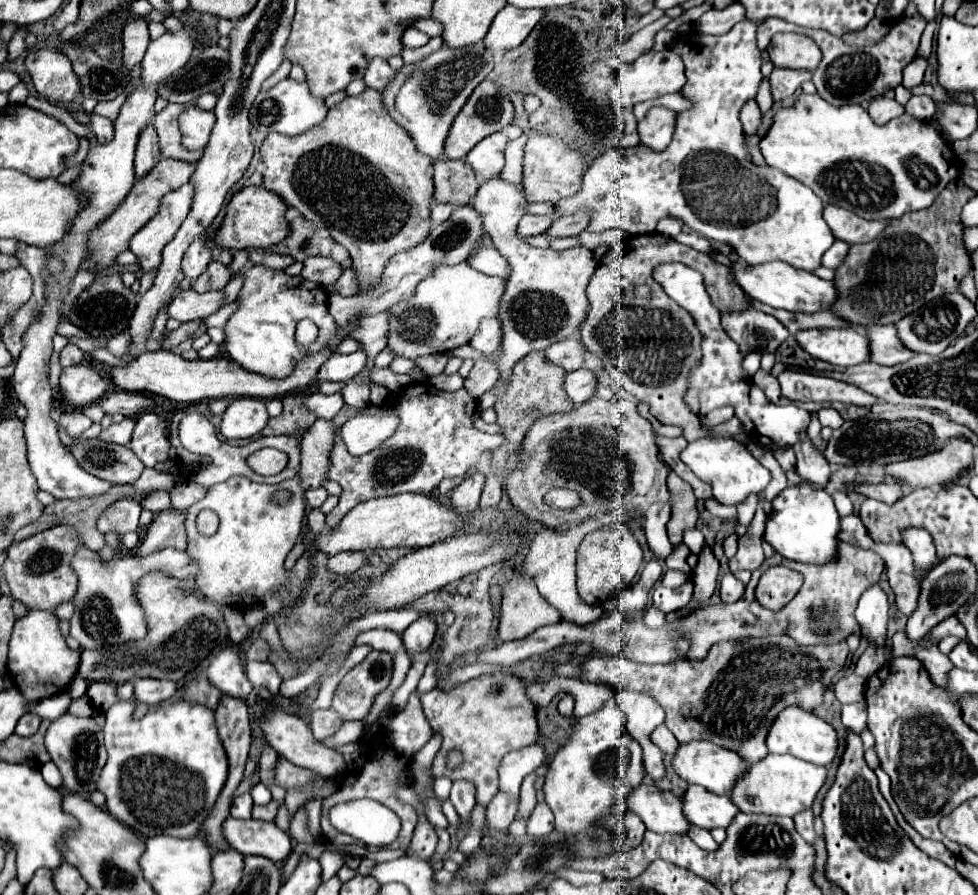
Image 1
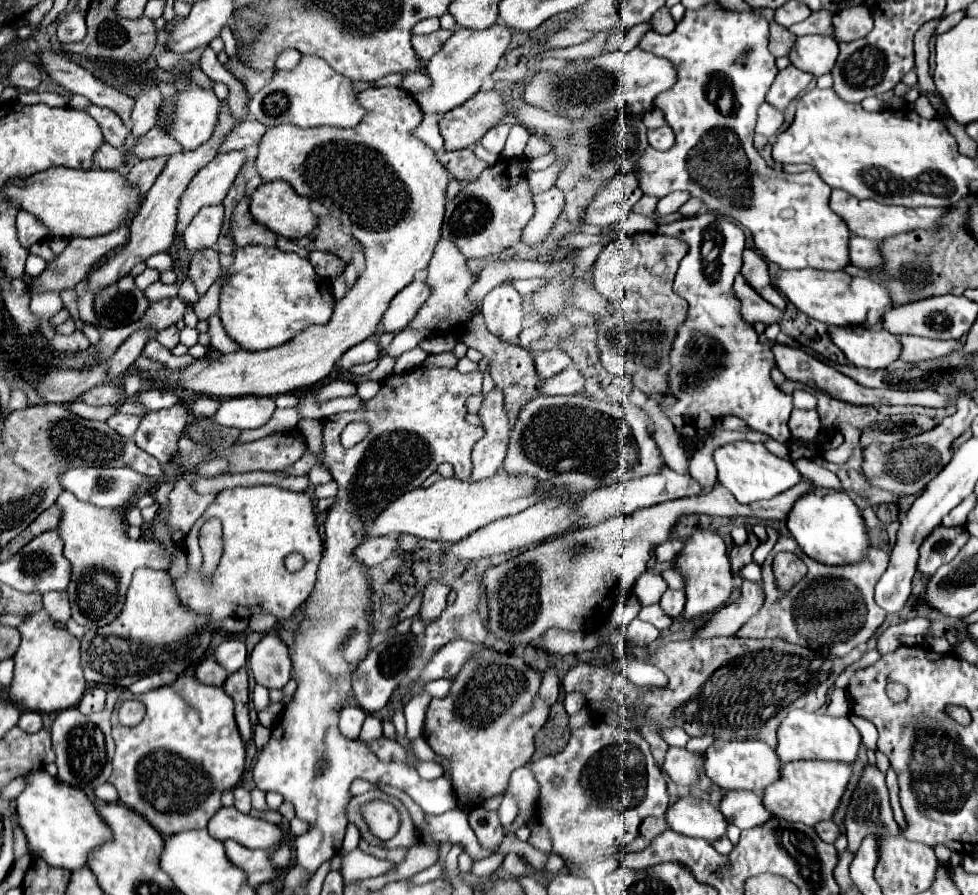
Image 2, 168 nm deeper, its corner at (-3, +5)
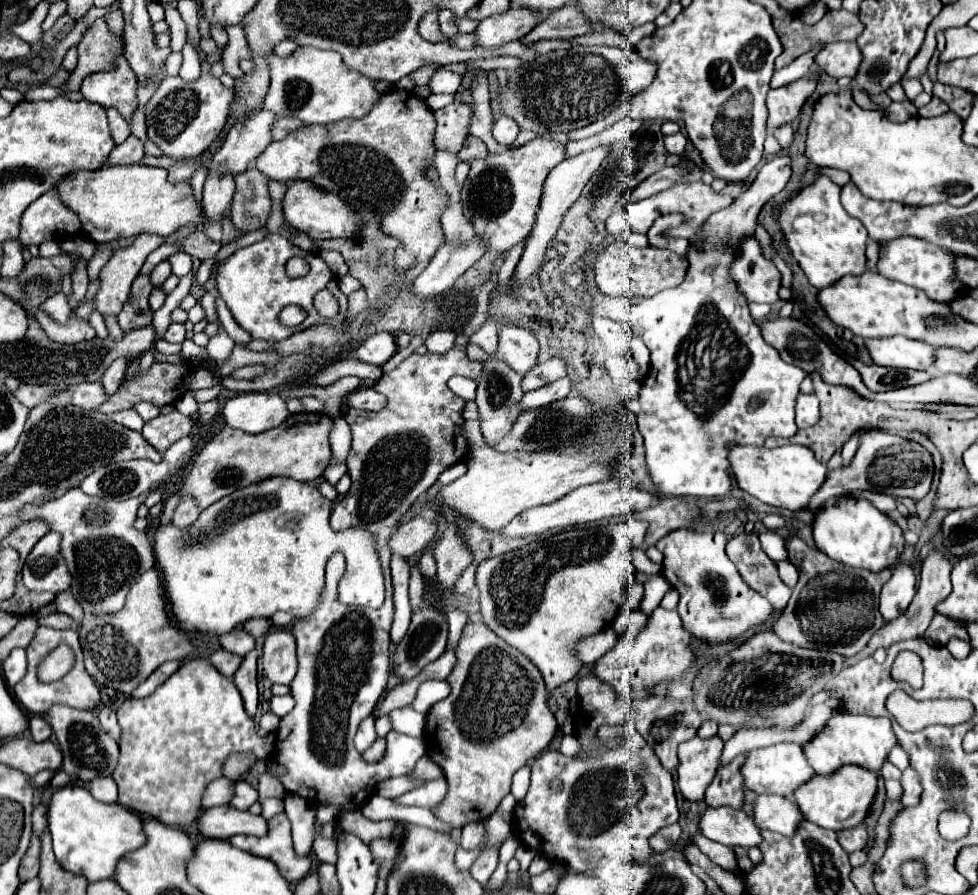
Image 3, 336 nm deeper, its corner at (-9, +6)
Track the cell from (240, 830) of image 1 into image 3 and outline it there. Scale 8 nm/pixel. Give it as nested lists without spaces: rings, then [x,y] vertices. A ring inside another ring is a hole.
[[[231,805],[205,809],[197,819],[197,831],[207,839],[229,839],[233,835],[267,835],[267,821],[261,815],[239,811]]]

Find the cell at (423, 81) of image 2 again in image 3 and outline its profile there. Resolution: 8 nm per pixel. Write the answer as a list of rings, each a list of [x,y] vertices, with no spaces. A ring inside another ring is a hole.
[[[441,69],[433,75],[429,87],[433,93],[455,93],[461,85],[461,75],[453,73],[453,71],[447,71],[447,69]]]

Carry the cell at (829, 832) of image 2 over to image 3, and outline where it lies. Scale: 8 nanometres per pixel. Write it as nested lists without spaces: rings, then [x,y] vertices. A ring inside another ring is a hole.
[[[853,827],[847,831],[839,831],[837,835],[839,835],[839,843],[849,853],[865,849],[869,845],[869,833],[865,831],[865,827]]]

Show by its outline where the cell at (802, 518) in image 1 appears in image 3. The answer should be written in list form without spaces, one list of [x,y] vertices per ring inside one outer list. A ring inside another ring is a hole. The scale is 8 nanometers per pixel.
[[[839,499],[839,503],[827,503],[823,511],[815,517],[813,537],[817,549],[829,555],[831,559],[867,571],[891,569],[899,563],[899,557],[905,547],[901,527],[885,513],[875,509],[867,499]]]

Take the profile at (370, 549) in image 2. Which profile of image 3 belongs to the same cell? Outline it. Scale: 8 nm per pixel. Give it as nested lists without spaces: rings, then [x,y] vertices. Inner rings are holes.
[[[417,515],[407,523],[399,523],[395,535],[391,535],[391,551],[393,555],[403,555],[407,559],[419,553],[427,543],[431,543],[435,533],[437,521]]]

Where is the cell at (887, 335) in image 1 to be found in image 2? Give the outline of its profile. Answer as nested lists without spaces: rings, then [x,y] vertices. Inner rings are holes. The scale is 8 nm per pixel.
[[[897,336],[901,344],[899,360],[905,362],[921,362],[945,356],[961,346],[959,340],[931,340],[931,338],[919,338],[919,336]]]

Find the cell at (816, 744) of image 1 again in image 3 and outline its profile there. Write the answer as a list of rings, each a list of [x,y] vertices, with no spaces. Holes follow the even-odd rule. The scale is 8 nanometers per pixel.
[[[835,713],[825,731],[819,733],[805,749],[807,761],[815,767],[819,775],[833,775],[845,765],[859,765],[869,771],[879,771],[887,761],[889,751],[897,745],[897,737],[891,729],[889,717],[869,717],[869,715],[839,715]]]

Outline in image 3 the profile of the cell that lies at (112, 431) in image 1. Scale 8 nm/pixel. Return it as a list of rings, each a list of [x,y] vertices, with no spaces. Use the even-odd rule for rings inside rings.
[[[127,409],[127,411],[113,413],[111,419],[115,419],[115,423],[125,425],[125,427],[135,429],[135,431],[141,431],[141,429],[143,429],[143,419],[141,419],[141,415],[139,415],[135,409]]]

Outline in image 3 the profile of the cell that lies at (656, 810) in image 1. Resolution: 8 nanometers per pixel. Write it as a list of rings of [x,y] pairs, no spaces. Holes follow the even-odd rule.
[[[707,807],[707,811],[701,813],[701,823],[699,825],[701,825],[701,833],[705,837],[709,837],[711,841],[723,843],[727,847],[737,847],[739,845],[743,849],[751,849],[751,847],[759,847],[763,843],[761,829],[755,827],[755,819],[741,809],[731,809],[731,807],[713,809],[713,807]]]

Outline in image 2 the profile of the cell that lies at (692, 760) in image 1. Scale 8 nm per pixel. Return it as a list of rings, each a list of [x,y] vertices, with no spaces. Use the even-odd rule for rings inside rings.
[[[715,740],[705,752],[703,752],[703,770],[705,776],[711,778],[717,786],[723,790],[751,790],[761,794],[769,782],[777,780],[779,774],[779,758],[775,750],[771,750],[767,744],[761,744],[759,740]]]

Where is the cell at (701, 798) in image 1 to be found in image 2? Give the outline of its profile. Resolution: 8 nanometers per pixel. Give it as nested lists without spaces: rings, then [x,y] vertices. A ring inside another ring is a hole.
[[[747,790],[725,792],[719,810],[727,818],[727,822],[735,824],[741,830],[763,824],[771,816],[763,806],[761,796],[753,794],[753,792],[747,792]]]

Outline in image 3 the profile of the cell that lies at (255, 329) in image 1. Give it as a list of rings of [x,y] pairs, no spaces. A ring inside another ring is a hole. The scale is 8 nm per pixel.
[[[271,233],[267,235],[263,241],[257,241],[253,245],[247,245],[243,249],[237,249],[229,259],[225,259],[223,263],[219,263],[217,267],[217,289],[219,289],[219,295],[221,299],[227,303],[227,307],[231,309],[235,321],[251,333],[253,339],[267,339],[267,341],[283,341],[287,337],[291,337],[293,333],[297,331],[303,331],[307,327],[313,325],[327,325],[327,323],[333,323],[333,325],[341,325],[345,315],[343,311],[347,311],[347,299],[343,299],[343,295],[339,295],[339,285],[337,285],[337,277],[331,275],[331,269],[327,267],[327,263],[323,263],[323,259],[319,259],[317,253],[311,253],[311,251],[303,251],[299,247],[295,247],[289,239],[285,239],[283,235],[279,233]],[[295,255],[301,255],[301,257],[307,257],[307,263],[311,265],[311,271],[307,277],[301,277],[301,279],[291,279],[287,277],[285,273],[285,263],[295,257]],[[321,289],[331,289],[331,293],[337,297],[341,309],[339,309],[339,315],[333,317],[333,319],[323,319],[315,307],[313,307],[313,297],[317,291]],[[287,305],[298,305],[307,311],[307,323],[301,323],[297,327],[283,327],[277,319],[279,311]]]

